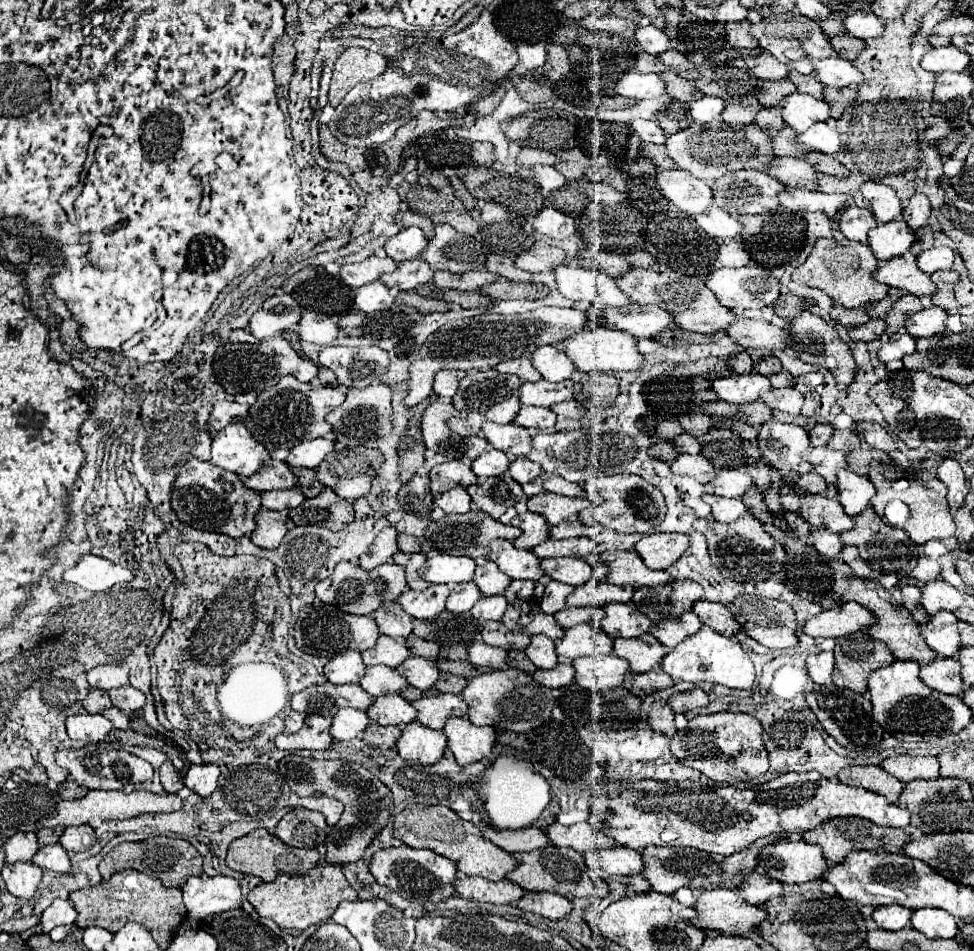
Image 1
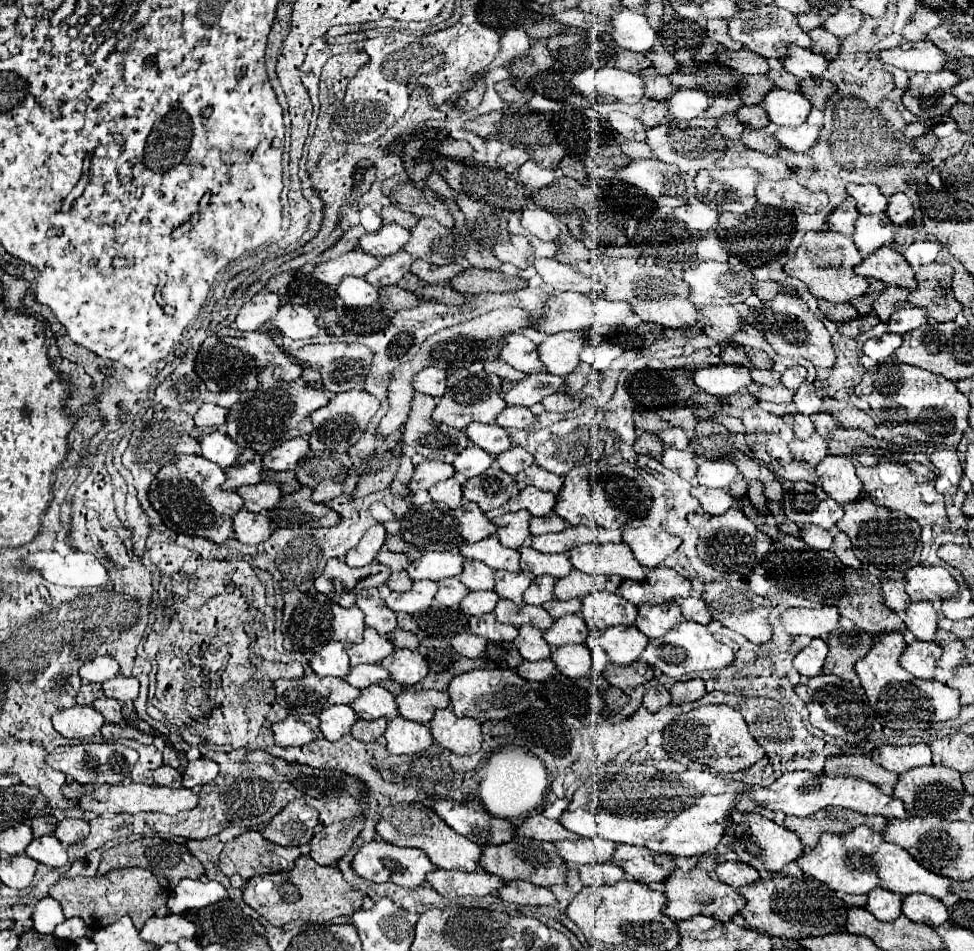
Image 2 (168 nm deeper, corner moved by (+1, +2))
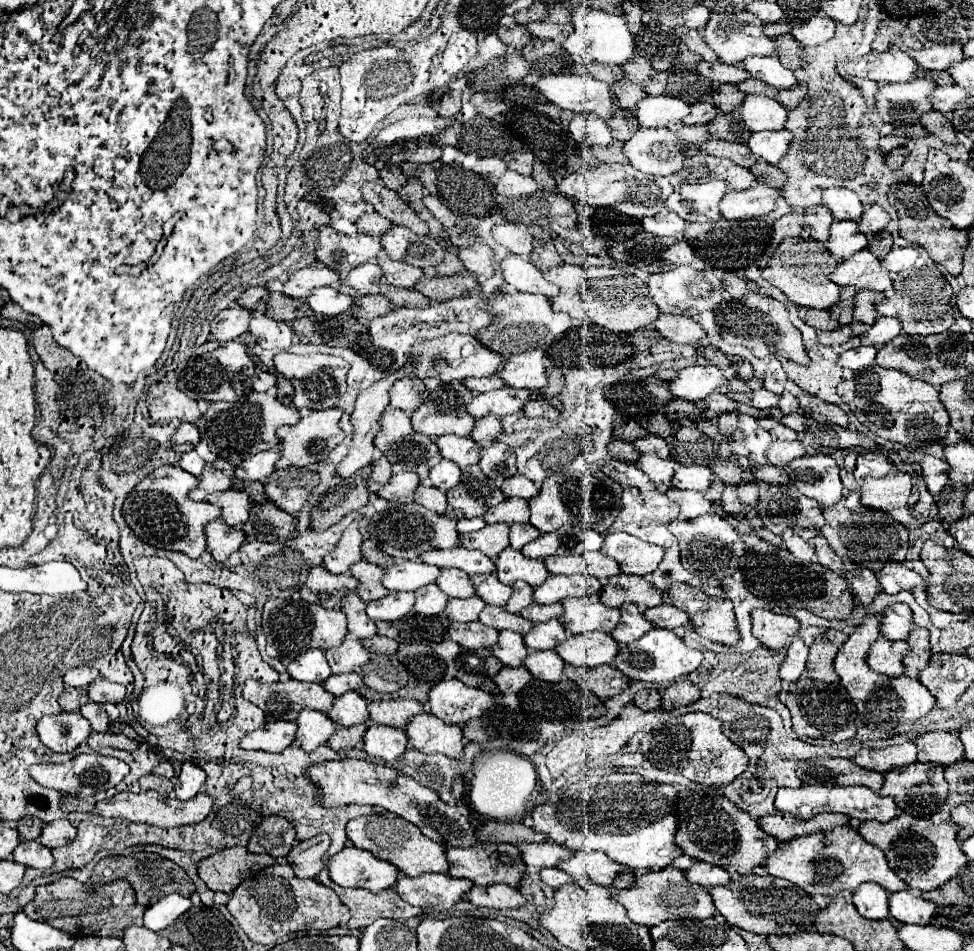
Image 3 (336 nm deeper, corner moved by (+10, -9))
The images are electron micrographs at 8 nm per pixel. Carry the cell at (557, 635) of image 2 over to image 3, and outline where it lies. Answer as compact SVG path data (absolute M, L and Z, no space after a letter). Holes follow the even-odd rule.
M548 620L542 624L536 624L532 628L532 632L528 632L524 636L524 642L530 650L552 650L558 644L562 644L562 640L566 640L566 630L562 628L562 624L558 620Z

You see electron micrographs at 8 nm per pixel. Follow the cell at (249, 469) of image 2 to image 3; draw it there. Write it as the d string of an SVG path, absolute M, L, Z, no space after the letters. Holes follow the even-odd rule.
M222 460L222 464L208 464L204 468L204 472L200 474L200 484L196 490L190 492L190 498L194 502L204 502L208 494L212 492L222 492L222 490L230 490L234 482L234 466L226 464Z

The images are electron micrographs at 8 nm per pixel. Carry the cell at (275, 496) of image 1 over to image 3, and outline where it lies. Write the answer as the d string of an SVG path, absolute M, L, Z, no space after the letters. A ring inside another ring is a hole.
M226 490L226 492L208 494L206 500L210 504L220 506L224 522L234 528L242 528L250 516L252 500L250 500L248 492L244 492L244 490Z

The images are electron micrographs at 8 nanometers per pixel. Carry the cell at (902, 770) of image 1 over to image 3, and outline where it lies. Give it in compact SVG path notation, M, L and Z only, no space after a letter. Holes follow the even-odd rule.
M906 742L902 746L890 746L890 748L882 748L882 750L862 748L856 754L854 762L862 768L886 774L886 772L890 772L890 768L902 768L906 764L914 764L916 762L916 744Z

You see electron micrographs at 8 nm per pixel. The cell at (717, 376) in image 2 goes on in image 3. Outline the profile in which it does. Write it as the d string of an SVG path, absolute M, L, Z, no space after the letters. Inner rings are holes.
M712 364L708 366L690 366L676 374L674 380L670 380L670 390L676 398L700 402L708 398L714 390L720 386L726 386L726 376Z

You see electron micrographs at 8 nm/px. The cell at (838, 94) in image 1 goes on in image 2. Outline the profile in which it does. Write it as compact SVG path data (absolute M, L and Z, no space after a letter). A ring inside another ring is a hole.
M807 79L799 83L799 91L803 93L803 97L817 109L825 107L825 101L831 93L835 93L835 85L831 81L825 79Z

